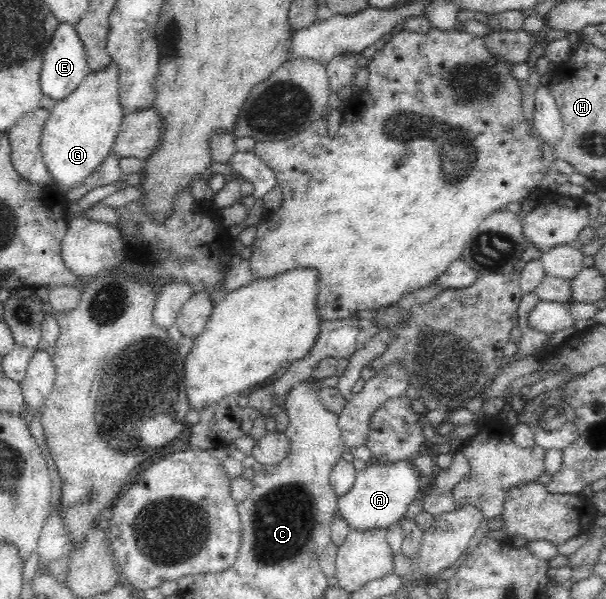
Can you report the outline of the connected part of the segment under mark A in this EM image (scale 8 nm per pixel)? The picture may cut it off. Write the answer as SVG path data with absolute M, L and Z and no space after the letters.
M410 458L396 462L371 461L366 468L357 471L352 488L344 496L339 496L338 510L352 530L387 529L390 525L396 525L396 522L406 514L412 501L422 495L423 484L424 480L414 469L414 463Z

